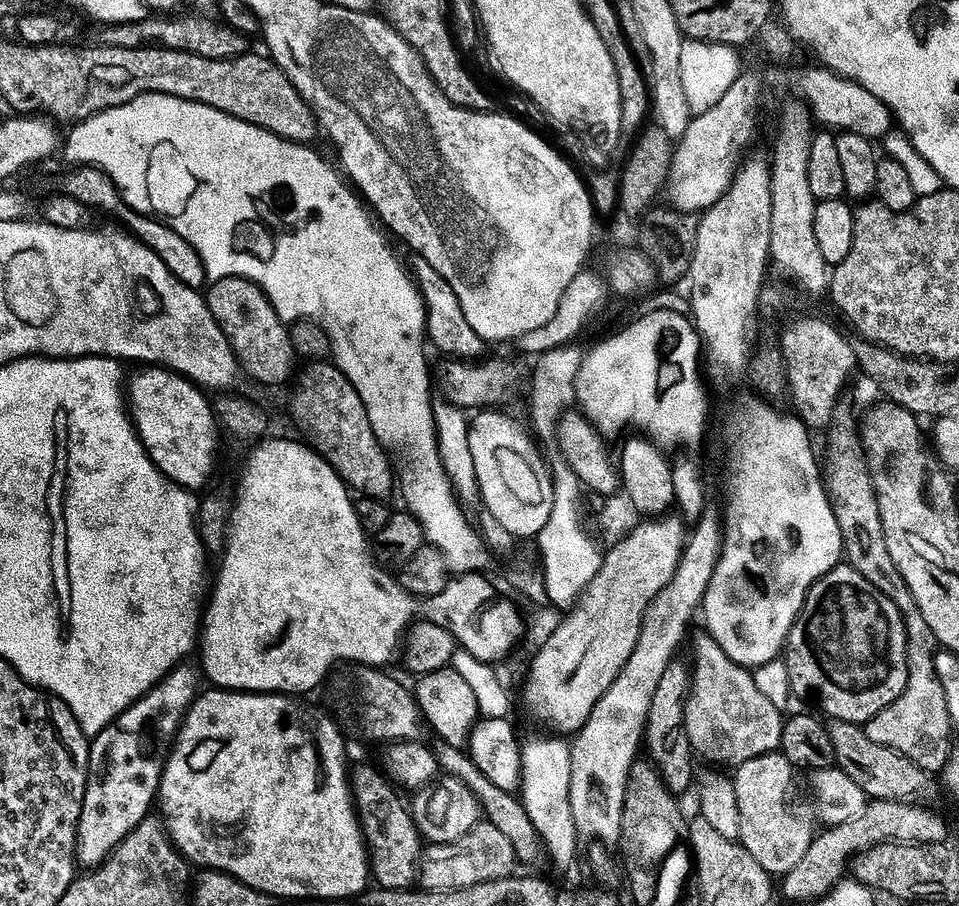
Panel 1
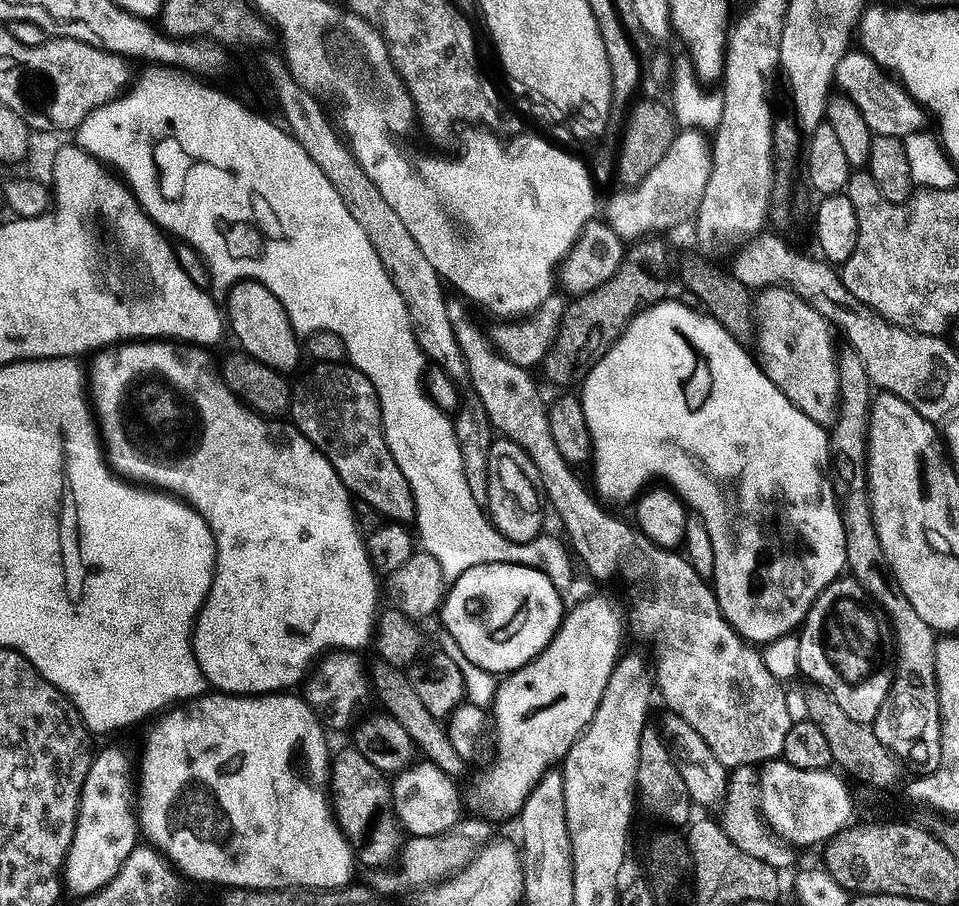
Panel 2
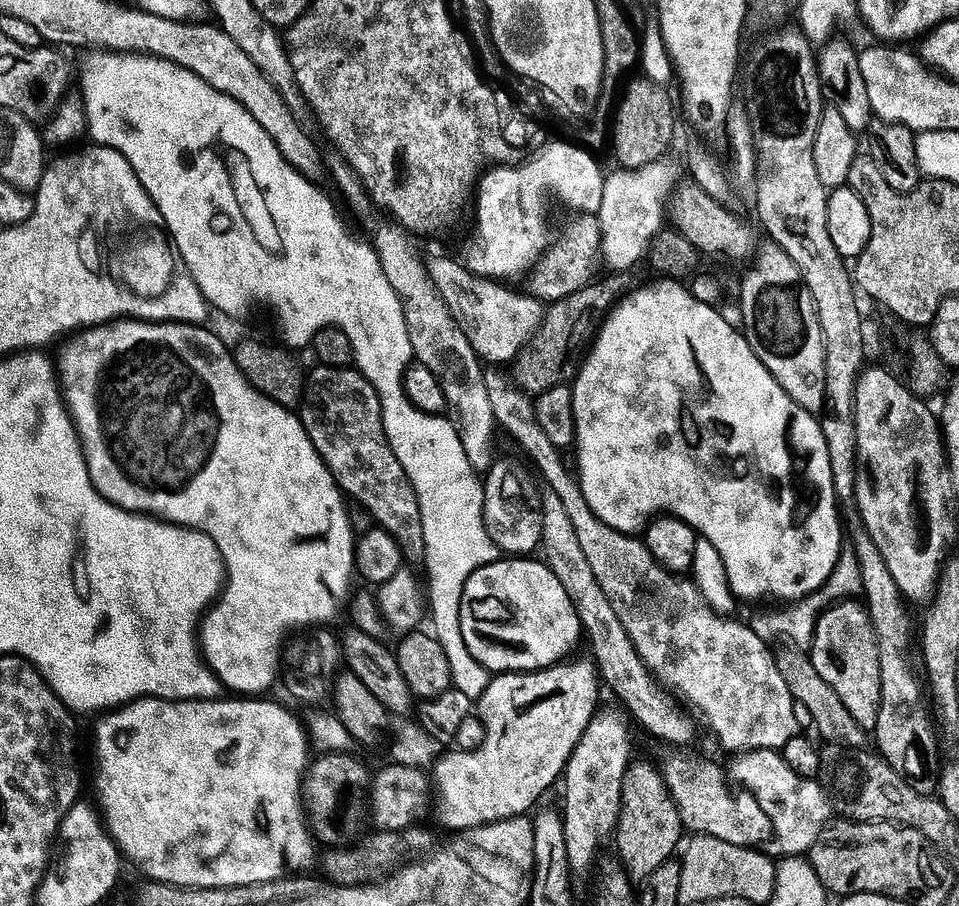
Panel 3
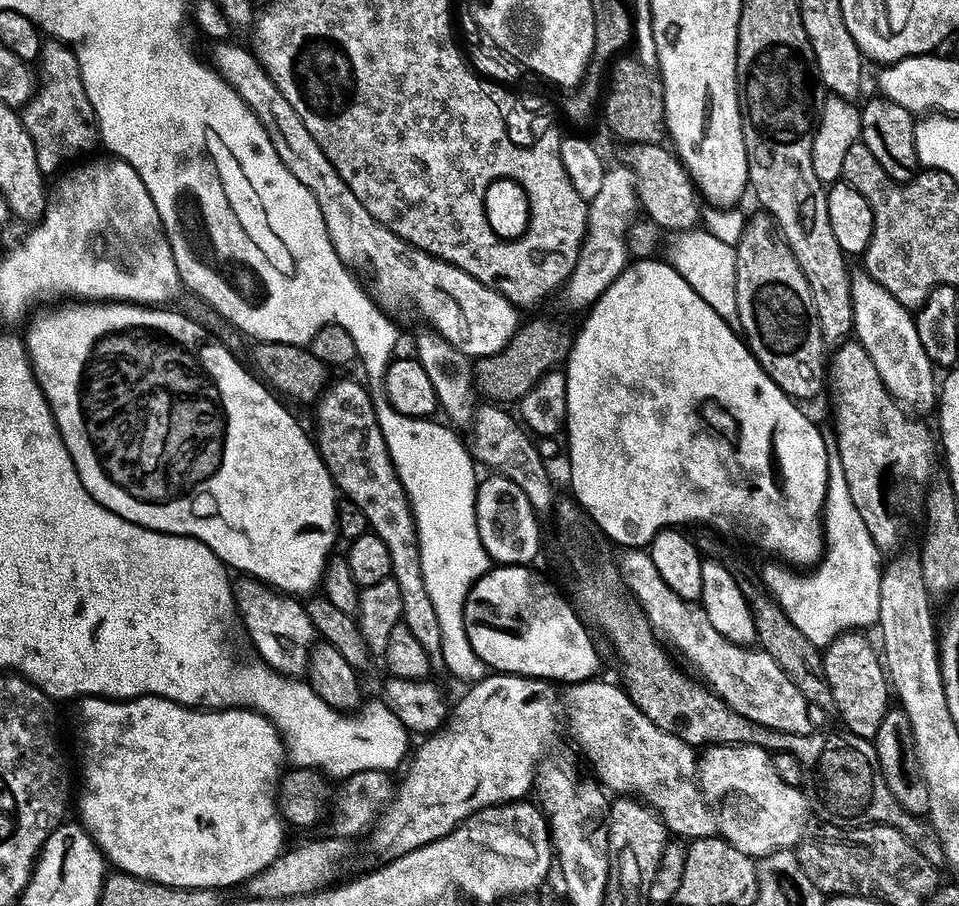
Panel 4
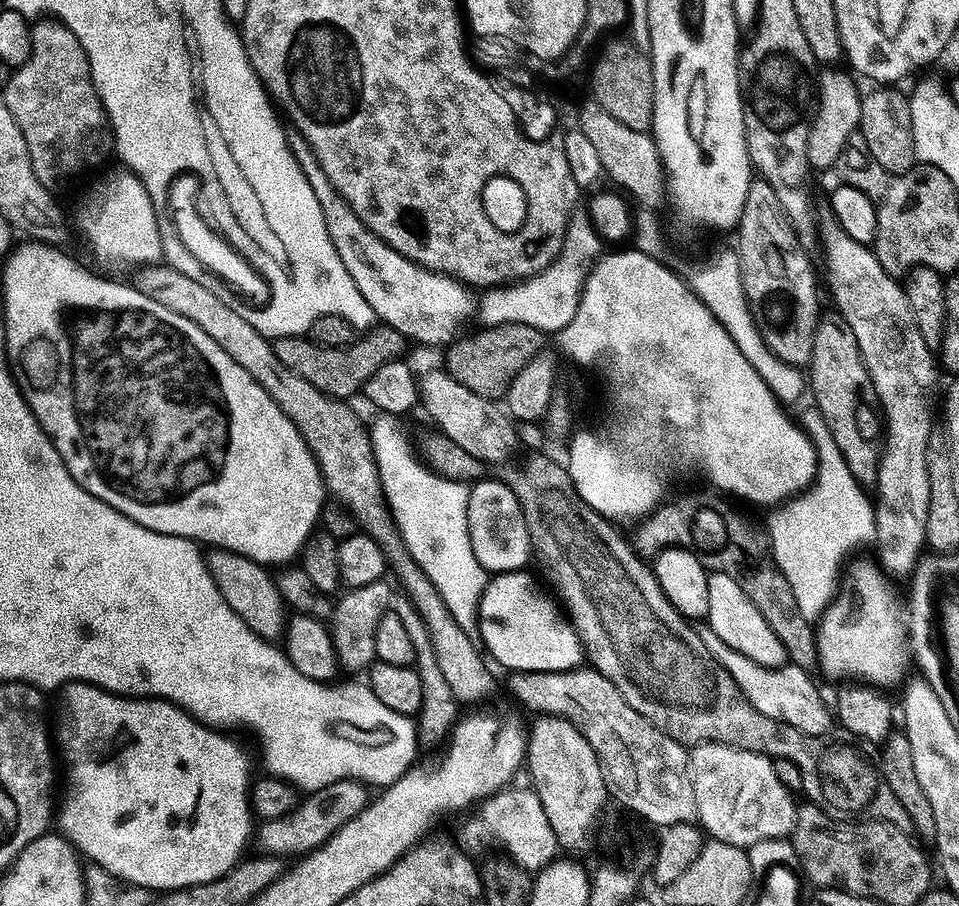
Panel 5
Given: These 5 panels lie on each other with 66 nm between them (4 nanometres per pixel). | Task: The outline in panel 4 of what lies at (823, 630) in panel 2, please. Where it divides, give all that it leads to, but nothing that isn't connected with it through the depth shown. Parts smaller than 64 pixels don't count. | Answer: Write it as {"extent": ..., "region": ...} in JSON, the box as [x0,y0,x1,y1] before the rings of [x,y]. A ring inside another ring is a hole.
{"extent":[823,634,890,741],"region":[[[845,634],[837,637],[823,653],[824,669],[826,670],[826,678],[830,682],[832,704],[834,708],[840,711],[840,716],[844,719],[843,727],[858,738],[875,741],[878,730],[882,730],[882,722],[886,718],[886,714],[890,711],[890,704],[888,704],[890,681],[886,675],[886,668],[882,663],[881,657],[878,655],[878,652],[878,657],[876,657],[876,652],[872,649],[871,642],[864,636],[867,635]]]}

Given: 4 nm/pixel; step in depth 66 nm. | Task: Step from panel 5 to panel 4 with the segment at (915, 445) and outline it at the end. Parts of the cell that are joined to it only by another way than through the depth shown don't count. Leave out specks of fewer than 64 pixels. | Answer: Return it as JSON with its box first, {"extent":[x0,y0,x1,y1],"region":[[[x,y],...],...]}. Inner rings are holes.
{"extent":[850,270,938,412],"region":[[[860,270],[858,274],[853,275],[852,279],[852,311],[850,313],[850,324],[856,327],[855,339],[867,350],[874,366],[878,366],[878,374],[882,378],[887,395],[892,396],[895,400],[900,401],[901,405],[909,409],[917,408],[920,412],[928,412],[937,407],[938,404],[938,378],[936,382],[937,369],[933,362],[926,354],[926,349],[922,346],[922,341],[918,336],[918,326],[916,317],[909,309],[894,298],[874,278],[870,278],[867,272]]]}

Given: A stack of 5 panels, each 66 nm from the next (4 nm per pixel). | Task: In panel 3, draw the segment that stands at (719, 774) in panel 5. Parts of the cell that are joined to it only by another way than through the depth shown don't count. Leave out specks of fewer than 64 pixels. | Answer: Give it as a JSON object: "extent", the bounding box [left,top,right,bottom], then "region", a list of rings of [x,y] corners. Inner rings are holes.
{"extent":[726,748,833,858],"region":[[[771,748],[741,752],[733,755],[731,760],[732,765],[726,768],[730,780],[732,775],[731,783],[741,784],[760,803],[761,810],[772,819],[776,841],[770,849],[771,855],[776,858],[807,857],[812,851],[814,842],[818,842],[818,838],[833,819],[832,804],[828,801],[829,793],[825,785],[794,774],[794,770],[786,766],[783,755]]]}

